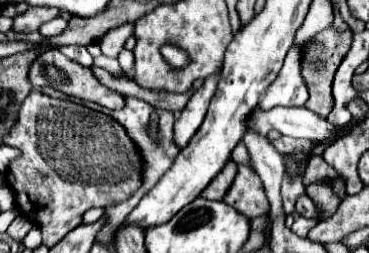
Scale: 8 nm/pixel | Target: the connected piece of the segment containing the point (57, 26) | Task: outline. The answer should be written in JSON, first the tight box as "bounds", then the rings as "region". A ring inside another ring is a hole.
{"bounds":[40,18,66,38],"region":[[[54,18],[54,20],[50,20],[50,22],[46,22],[46,24],[42,24],[40,26],[40,34],[44,36],[44,38],[50,38],[50,36],[58,36],[64,28],[66,28],[66,20],[64,18]]]}

